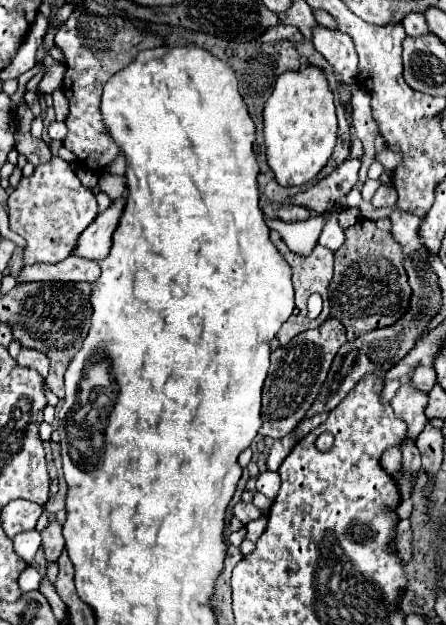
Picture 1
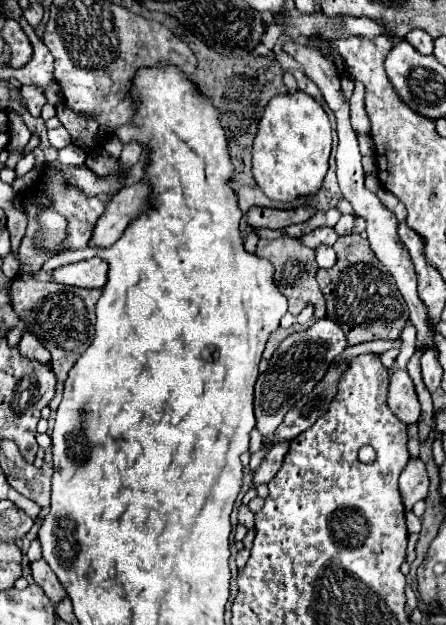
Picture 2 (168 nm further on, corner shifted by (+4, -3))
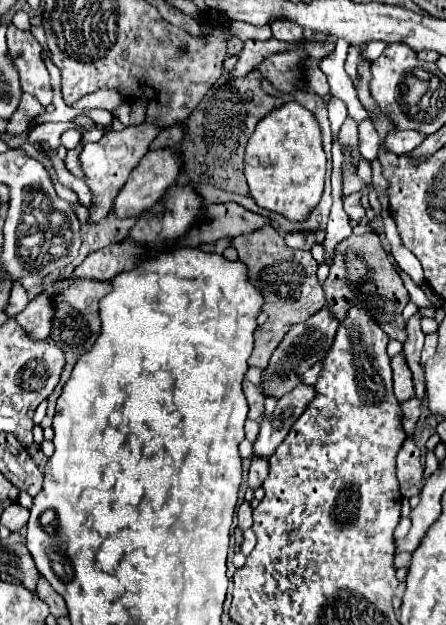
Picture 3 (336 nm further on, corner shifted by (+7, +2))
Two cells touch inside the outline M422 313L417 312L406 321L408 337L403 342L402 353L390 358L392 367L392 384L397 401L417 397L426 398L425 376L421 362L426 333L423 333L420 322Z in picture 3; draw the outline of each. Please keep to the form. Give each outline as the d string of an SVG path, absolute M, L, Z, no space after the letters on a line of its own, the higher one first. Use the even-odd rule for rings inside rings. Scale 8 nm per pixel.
M417 312L406 321L408 337L403 342L402 354L405 356L409 370L412 371L412 381L415 390L414 397L423 401L426 398L426 388L424 369L420 362L426 333L423 333L421 329L421 319L422 313Z
M398 353L390 358L392 367L392 384L397 401L405 402L415 395L414 384L412 381L412 371L409 370L405 356Z

